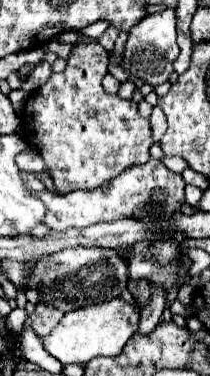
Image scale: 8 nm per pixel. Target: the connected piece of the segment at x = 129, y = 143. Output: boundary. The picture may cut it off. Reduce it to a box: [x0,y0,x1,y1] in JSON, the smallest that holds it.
[21,41,151,193]

